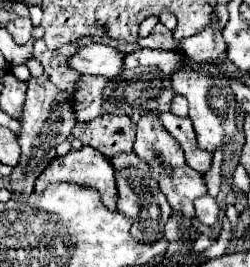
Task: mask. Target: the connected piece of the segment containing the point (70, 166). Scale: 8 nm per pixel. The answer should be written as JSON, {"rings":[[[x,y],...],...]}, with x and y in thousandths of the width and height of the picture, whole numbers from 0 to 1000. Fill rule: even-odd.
{"rings":[[[360,547],[280,562],[264,584],[224,584],[144,667],[136,719],[168,719],[192,682],[304,682],[368,697],[400,719],[416,772],[464,787],[456,629],[440,599],[424,599],[392,562]]]}

